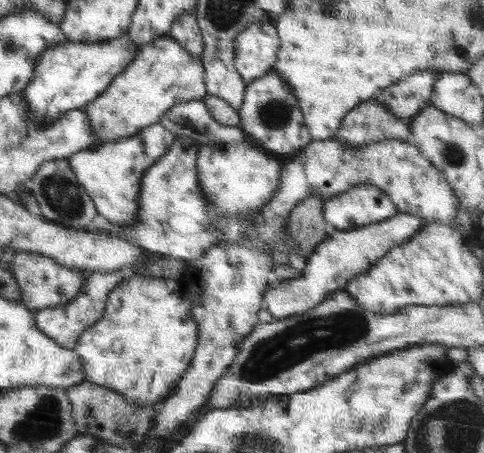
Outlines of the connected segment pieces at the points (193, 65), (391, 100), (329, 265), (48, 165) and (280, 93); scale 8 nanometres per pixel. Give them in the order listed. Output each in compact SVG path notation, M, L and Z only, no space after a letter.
M166 34L140 45L139 54L124 72L118 74L98 98L82 108L98 138L89 148L132 136L158 123L160 116L175 104L203 99L207 95L205 71L201 60L193 56Z
M424 70L412 72L396 84L381 90L381 104L396 118L408 122L424 107L428 107L436 77L442 71Z
M396 213L392 218L362 226L354 230L338 230L316 245L314 252L308 257L304 275L300 278L284 279L274 289L268 286L264 291L263 309L270 312L274 319L283 319L299 315L318 306L334 291L343 290L352 278L368 272L390 249L404 244L416 231L426 225L420 216Z
M67 159L44 162L36 170L34 178L26 184L26 190L36 198L40 214L50 221L76 229L90 229L92 220L99 214L97 208L88 197L88 193L76 179Z
M270 71L246 84L238 114L241 129L254 140L254 144L273 155L282 157L298 152L312 141L298 105L298 97L294 95L292 87L278 75L278 71Z

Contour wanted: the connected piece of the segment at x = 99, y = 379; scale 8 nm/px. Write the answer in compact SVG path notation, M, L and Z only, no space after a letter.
M130 274L127 278L124 278L120 284L115 285L108 293L104 314L80 335L73 350L81 358L81 370L84 370L84 380L114 390L116 394L124 396L128 403L136 407L154 407L157 403L165 401L172 393L179 378L190 366L190 361L192 361L192 357L194 357L196 350L196 341L198 341L198 326L196 326L196 320L194 320L194 316L192 316L192 302L181 294L181 285L179 281L175 279L153 277L152 275Z

